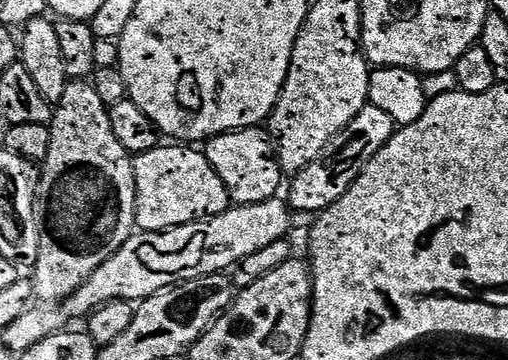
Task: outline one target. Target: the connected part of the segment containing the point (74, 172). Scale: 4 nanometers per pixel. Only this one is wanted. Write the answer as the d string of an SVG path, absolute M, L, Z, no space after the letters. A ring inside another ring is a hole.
M84 81L69 82L66 93L62 97L62 101L55 108L54 114L50 120L52 136L50 137L50 153L46 153L40 175L40 188L35 188L34 198L34 217L36 218L35 229L38 233L38 261L34 268L36 274L36 283L34 282L34 291L37 296L40 295L44 299L56 299L55 301L63 301L72 295L76 290L84 284L96 272L100 266L110 257L114 257L114 253L118 253L118 249L122 249L122 245L126 245L126 241L137 230L136 226L136 178L134 177L134 169L132 168L133 156L122 145L122 141L118 141L118 137L114 137L112 132L112 116L110 109L102 103L102 98L98 97L92 85Z

